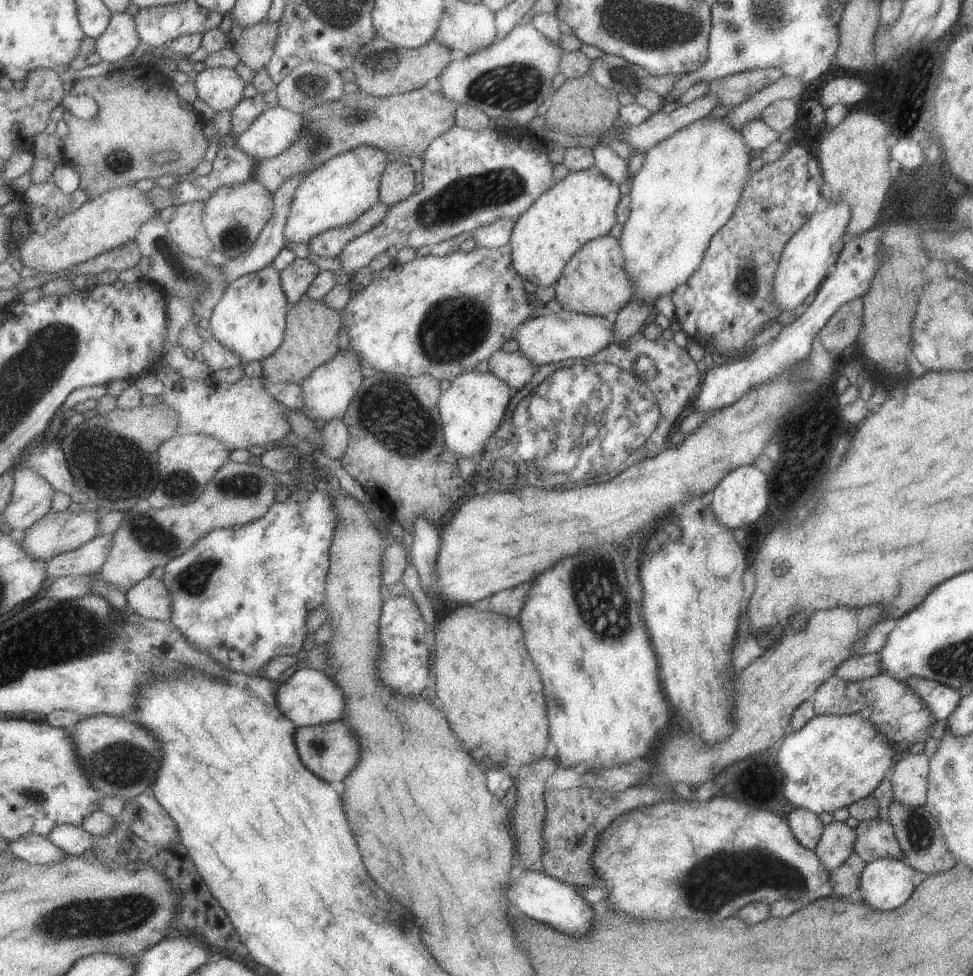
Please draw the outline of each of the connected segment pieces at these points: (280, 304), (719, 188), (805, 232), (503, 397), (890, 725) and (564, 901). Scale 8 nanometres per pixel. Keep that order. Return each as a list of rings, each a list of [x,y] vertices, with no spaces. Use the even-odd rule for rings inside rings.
[[[273,265],[267,266],[230,284],[221,302],[213,310],[210,321],[212,327],[209,330],[225,348],[245,360],[246,365],[262,362],[282,348],[286,340],[290,307],[283,287],[282,272]]]
[[[707,116],[673,132],[644,152],[639,172],[628,179],[629,217],[623,224],[618,240],[633,289],[631,301],[640,300],[651,306],[660,297],[671,294],[699,268],[710,239],[731,217],[743,184],[750,176],[749,151],[743,144],[740,130],[731,128],[731,124],[725,122],[725,117]]]
[[[829,199],[827,201],[827,206],[821,212],[813,212],[781,252],[775,276],[771,280],[771,304],[775,304],[775,308],[781,312],[795,309],[811,292],[817,291],[841,253],[844,244],[841,238],[850,218],[849,208],[844,202],[833,204]]]
[[[469,372],[459,376],[443,392],[439,402],[445,444],[451,454],[461,458],[481,458],[495,432],[503,426],[505,412],[514,396],[511,386],[493,372]]]
[[[885,673],[855,682],[845,682],[831,676],[816,689],[813,696],[815,715],[859,715],[863,720],[869,720],[875,732],[879,732],[879,736],[895,748],[901,742],[912,745],[927,740],[930,728],[937,721],[933,718],[933,712],[923,706],[923,700],[913,692],[913,688]]]
[[[519,866],[513,870],[513,884],[509,888],[509,898],[513,902],[513,914],[527,914],[533,916],[545,924],[551,924],[559,928],[561,932],[567,932],[571,936],[583,938],[591,930],[593,920],[593,908],[575,886],[567,884],[559,879],[552,878],[546,873],[523,872]]]

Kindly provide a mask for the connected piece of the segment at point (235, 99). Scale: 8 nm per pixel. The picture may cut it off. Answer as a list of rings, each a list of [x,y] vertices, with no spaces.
[[[206,68],[197,75],[196,86],[201,101],[217,111],[233,111],[243,100],[245,80],[233,68]]]

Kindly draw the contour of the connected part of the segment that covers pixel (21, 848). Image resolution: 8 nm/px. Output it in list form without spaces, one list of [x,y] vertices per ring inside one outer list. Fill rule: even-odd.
[[[39,834],[23,836],[19,840],[7,840],[6,851],[15,854],[19,859],[34,864],[61,862],[68,854],[63,852],[57,844],[53,844],[48,837]]]

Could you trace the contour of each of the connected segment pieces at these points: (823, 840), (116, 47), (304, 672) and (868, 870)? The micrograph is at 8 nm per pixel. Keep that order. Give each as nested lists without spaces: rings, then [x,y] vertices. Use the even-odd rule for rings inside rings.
[[[833,821],[824,826],[813,852],[828,874],[854,853],[856,836],[855,830],[844,822]]]
[[[129,12],[113,13],[110,28],[95,39],[94,52],[103,62],[119,62],[129,58],[142,42],[135,16]]]
[[[303,667],[286,682],[277,684],[279,710],[299,727],[317,726],[343,719],[347,700],[339,684],[325,671]]]
[[[879,858],[866,864],[859,878],[859,896],[877,910],[891,910],[913,892],[911,866],[903,860]]]

